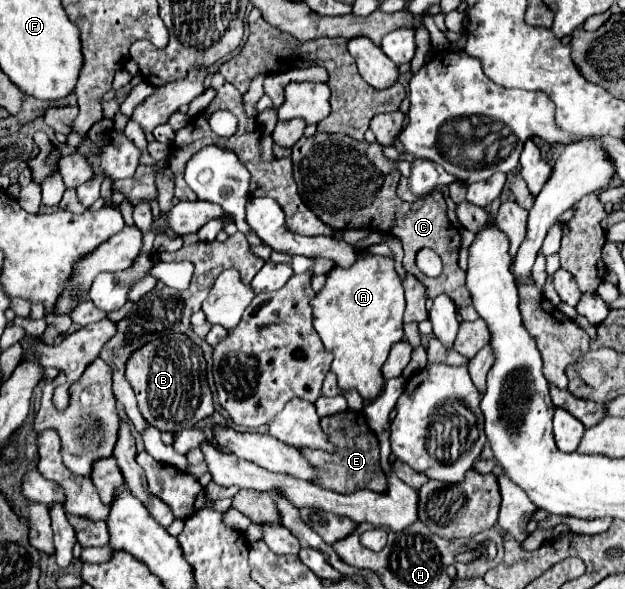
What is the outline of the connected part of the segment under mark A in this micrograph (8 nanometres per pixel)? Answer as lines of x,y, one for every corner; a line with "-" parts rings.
360,256
352,268
334,266
326,274
326,284
312,300
314,328
324,346
334,354
332,372
338,376
340,390
356,388
364,400
374,400
384,380
380,368
390,348
402,340
404,288
394,270
394,260
384,256

